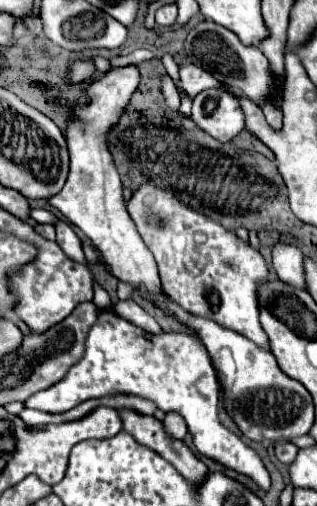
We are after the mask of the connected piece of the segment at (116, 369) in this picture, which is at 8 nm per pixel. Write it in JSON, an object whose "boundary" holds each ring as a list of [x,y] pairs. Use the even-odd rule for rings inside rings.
{"boundary":[[[100,310],[96,324],[88,330],[84,356],[52,388],[36,392],[24,402],[24,408],[40,412],[68,412],[84,400],[134,394],[152,400],[162,412],[176,412],[184,418],[198,454],[252,478],[262,490],[270,488],[270,474],[260,456],[248,448],[236,434],[226,430],[218,416],[218,380],[204,344],[186,332],[150,334],[114,310]]]}

